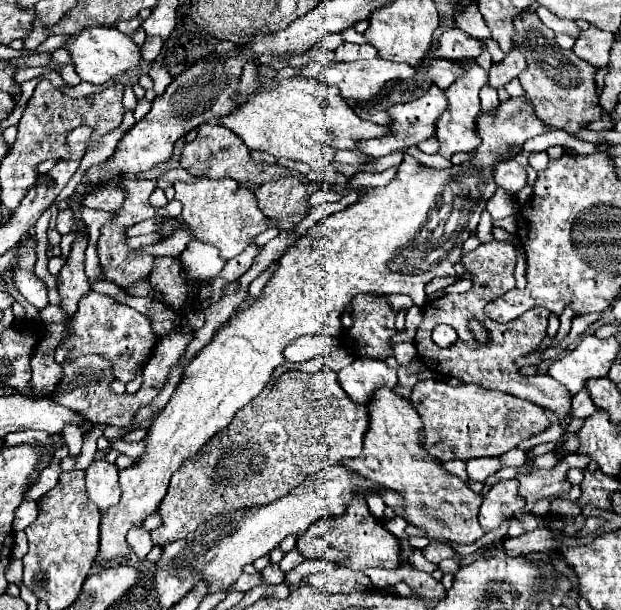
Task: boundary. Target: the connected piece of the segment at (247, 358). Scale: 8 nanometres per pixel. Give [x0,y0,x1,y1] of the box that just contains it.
[94,96,548,566]

